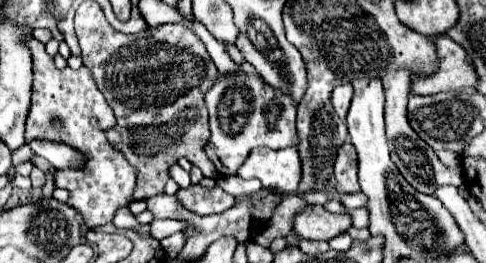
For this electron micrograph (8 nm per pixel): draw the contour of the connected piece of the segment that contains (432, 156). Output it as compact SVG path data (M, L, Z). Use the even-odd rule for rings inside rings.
M390 71L382 77L384 93L386 93L386 135L390 143L392 161L396 163L398 171L404 175L404 179L418 189L420 193L432 195L442 185L462 185L462 169L448 169L436 153L430 149L428 143L424 143L408 125L406 117L406 103L408 103L408 91L410 91L410 73L408 71Z

